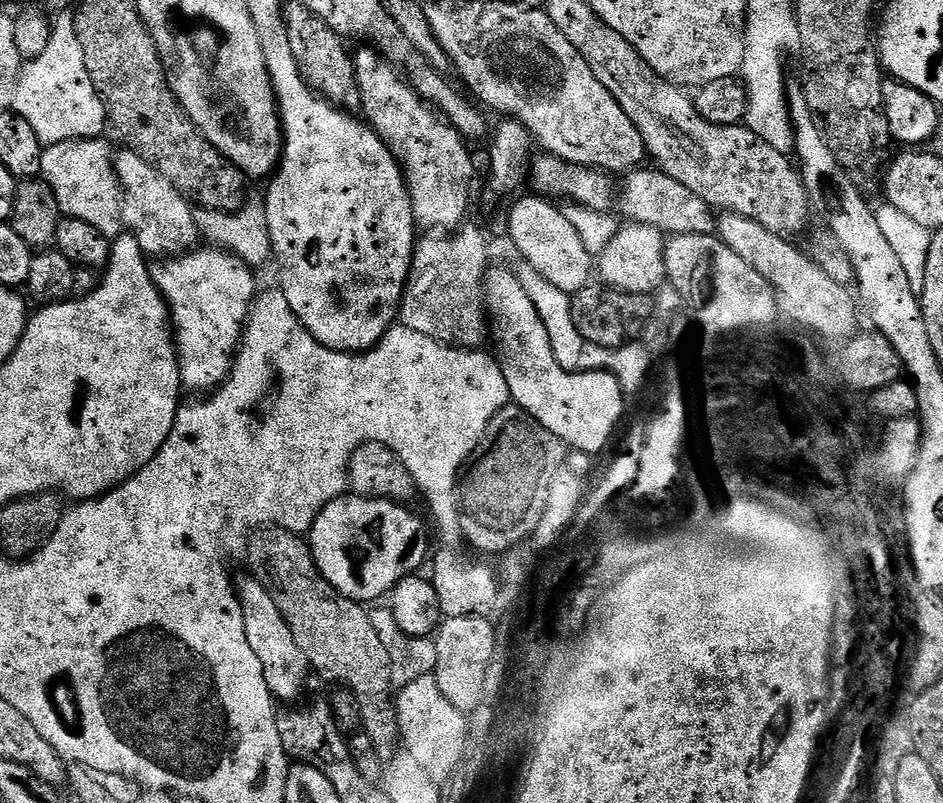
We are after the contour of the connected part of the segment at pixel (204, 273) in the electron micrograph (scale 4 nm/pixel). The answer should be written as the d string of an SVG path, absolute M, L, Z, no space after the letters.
M200 246L175 258L164 258L151 265L152 281L164 295L170 313L170 323L176 341L176 354L180 362L180 383L196 394L208 394L228 379L233 359L240 347L252 301L258 295L253 269L236 255L221 247Z

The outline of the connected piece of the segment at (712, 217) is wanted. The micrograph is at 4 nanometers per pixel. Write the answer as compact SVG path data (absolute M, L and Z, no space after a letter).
M641 166L623 177L624 185L618 188L619 215L633 224L654 226L658 231L672 236L686 234L702 234L711 236L717 231L718 216L712 205L707 204L694 190L682 186L678 178L670 178L670 174L660 171L659 167Z

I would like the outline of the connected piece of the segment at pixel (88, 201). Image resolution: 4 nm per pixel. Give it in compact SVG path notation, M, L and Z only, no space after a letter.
M107 139L67 140L45 147L42 154L40 176L54 190L58 206L64 216L82 218L90 222L103 236L115 238L122 232L120 215L120 183L116 177L114 148L107 144Z

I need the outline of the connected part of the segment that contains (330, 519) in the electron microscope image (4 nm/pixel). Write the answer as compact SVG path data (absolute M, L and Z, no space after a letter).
M345 494L337 500L332 500L318 514L318 518L306 539L312 550L312 557L318 570L346 598L369 602L379 596L387 597L395 584L421 571L420 567L430 556L428 550L428 532L424 529L424 520L416 512L411 512L408 506L394 500L373 500L370 496Z

